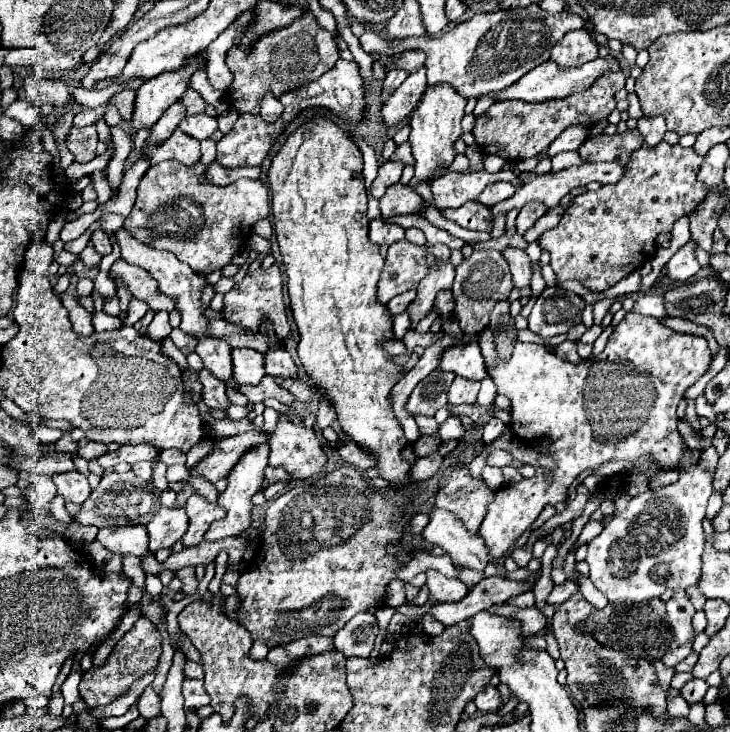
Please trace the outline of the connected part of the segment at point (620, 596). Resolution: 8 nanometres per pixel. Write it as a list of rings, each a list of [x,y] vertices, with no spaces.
[[[700,464],[682,468],[678,482],[666,488],[646,490],[644,494],[638,494],[636,498],[632,498],[624,512],[614,512],[614,520],[602,530],[600,536],[596,536],[588,544],[586,562],[590,564],[590,580],[602,594],[606,594],[606,598],[612,604],[624,604],[624,606],[646,604],[648,600],[660,598],[666,590],[674,592],[674,596],[666,602],[666,622],[674,630],[674,638],[668,644],[668,652],[674,652],[676,648],[694,640],[692,618],[696,610],[686,590],[694,586],[700,576],[700,556],[702,556],[702,546],[704,546],[702,518],[706,516],[706,502],[710,494],[712,494],[712,476],[706,474]]]

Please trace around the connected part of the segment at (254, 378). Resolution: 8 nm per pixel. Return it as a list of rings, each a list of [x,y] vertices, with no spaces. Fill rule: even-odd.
[[[250,348],[232,350],[232,370],[236,384],[258,384],[266,374],[262,364],[262,354]]]

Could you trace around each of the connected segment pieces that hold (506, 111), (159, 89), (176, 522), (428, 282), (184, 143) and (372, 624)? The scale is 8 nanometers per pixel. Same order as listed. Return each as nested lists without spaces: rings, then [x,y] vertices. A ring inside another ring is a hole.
[[[606,70],[594,86],[586,92],[578,92],[566,96],[562,100],[546,100],[546,102],[522,102],[522,100],[504,100],[494,102],[482,116],[476,118],[476,126],[472,130],[476,144],[484,154],[496,154],[506,160],[524,160],[536,154],[546,154],[552,140],[560,136],[560,132],[572,124],[594,124],[610,116],[616,108],[614,94],[622,90],[626,84],[626,76],[622,70]]]
[[[206,58],[192,60],[190,64],[178,70],[158,74],[146,80],[136,92],[136,106],[134,106],[134,116],[132,116],[134,130],[154,126],[154,122],[164,114],[164,110],[170,104],[174,104],[178,98],[182,98],[182,94],[190,88],[192,74],[204,68],[206,68]]]
[[[160,508],[154,518],[146,524],[150,550],[156,552],[160,548],[170,548],[174,542],[182,538],[188,528],[188,516],[184,508]]]
[[[440,262],[438,268],[430,268],[430,274],[422,278],[422,282],[416,288],[416,300],[408,306],[408,314],[412,320],[412,330],[420,324],[422,318],[432,310],[436,294],[440,290],[450,290],[454,282],[454,266],[450,262]]]
[[[174,130],[174,134],[162,142],[160,146],[150,146],[146,140],[142,148],[142,158],[146,158],[152,166],[164,160],[178,160],[186,166],[192,166],[200,160],[200,142],[190,138],[188,134],[182,134],[182,130]]]
[[[356,614],[338,634],[334,634],[334,648],[344,656],[368,658],[378,634],[378,622],[374,614]]]

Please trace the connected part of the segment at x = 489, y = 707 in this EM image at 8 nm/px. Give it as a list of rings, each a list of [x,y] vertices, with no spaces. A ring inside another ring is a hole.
[[[486,686],[486,688],[474,698],[474,702],[476,702],[476,708],[478,708],[480,712],[496,712],[496,710],[500,708],[500,694],[498,694],[498,690],[496,690],[494,686]]]

